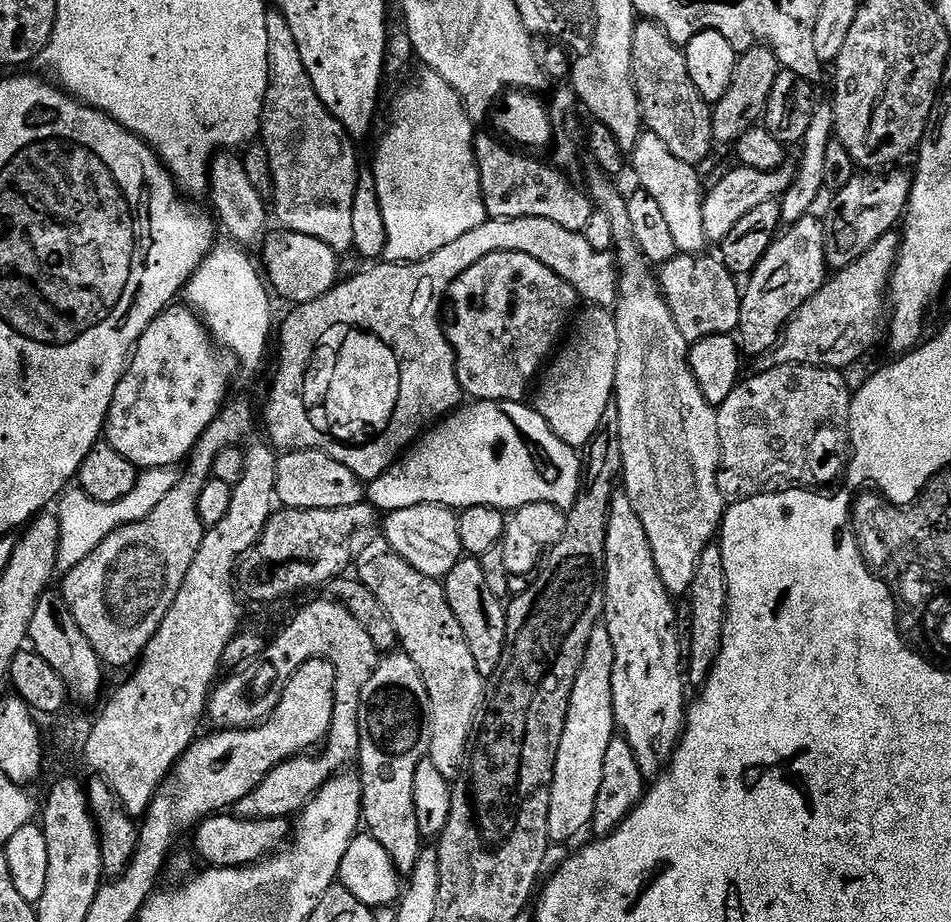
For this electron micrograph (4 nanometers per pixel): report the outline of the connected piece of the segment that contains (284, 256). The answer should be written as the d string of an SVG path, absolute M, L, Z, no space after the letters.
M272 230L264 237L263 252L262 272L271 291L277 297L280 295L282 299L289 300L292 306L322 298L331 288L336 287L341 275L340 264L336 261L339 260L338 253L318 238L287 230Z

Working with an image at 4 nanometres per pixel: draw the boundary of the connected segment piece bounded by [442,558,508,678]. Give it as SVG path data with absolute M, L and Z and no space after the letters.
M462 558L443 577L444 593L450 602L450 610L454 610L454 618L458 618L458 626L462 626L462 634L466 634L466 642L470 646L470 654L474 654L474 662L478 670L490 678L498 670L498 662L502 662L502 650L506 646L506 604L504 600L494 598L490 585L486 583L486 573L482 570L479 559Z

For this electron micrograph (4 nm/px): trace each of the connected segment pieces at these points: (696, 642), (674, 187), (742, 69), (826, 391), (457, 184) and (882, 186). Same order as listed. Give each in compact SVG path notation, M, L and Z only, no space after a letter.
M713 542L702 550L698 570L694 570L692 590L687 597L688 608L692 611L692 641L687 641L686 652L692 657L686 660L686 680L689 685L703 685L720 653L722 634L728 617L728 583L726 566L722 562L722 550L719 543Z
M641 131L635 148L630 153L630 168L636 171L640 179L639 187L658 202L666 222L676 243L677 253L700 254L705 251L704 244L709 243L708 235L702 222L702 206L704 205L705 189L700 189L700 176L695 167L670 154L666 150L666 142L658 138L658 134Z
M767 46L739 53L730 90L726 90L726 94L712 108L712 138L717 145L735 145L739 136L763 121L770 90L774 90L774 78L778 78L781 70L775 52Z
M787 364L771 368L765 372L757 371L756 376L741 379L735 390L716 408L718 418L718 434L720 435L720 473L718 474L718 486L722 490L725 501L735 502L749 500L752 496L763 496L765 492L783 489L785 486L799 486L804 490L816 490L819 484L832 484L836 479L843 477L846 465L850 460L850 406L852 405L853 389L848 389L848 380L843 371L835 368L815 368L805 364Z
M427 70L421 73L417 84L408 84L397 94L388 133L376 148L376 193L382 206L382 222L386 222L383 259L394 264L412 264L426 258L489 219L476 165L474 125L468 110L446 78Z
M884 170L879 174L857 174L840 192L831 197L824 222L824 249L828 267L839 270L858 262L878 238L893 231L905 219L912 193L912 176L900 170Z

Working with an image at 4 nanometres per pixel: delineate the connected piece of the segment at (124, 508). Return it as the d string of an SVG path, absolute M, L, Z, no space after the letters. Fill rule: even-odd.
M146 468L136 477L134 490L126 494L126 498L118 498L118 502L98 502L90 498L78 486L72 486L59 497L58 515L60 518L60 545L58 546L57 569L61 573L69 572L82 558L86 558L114 530L127 524L138 522L150 514L174 490L180 481L180 472L176 468Z

